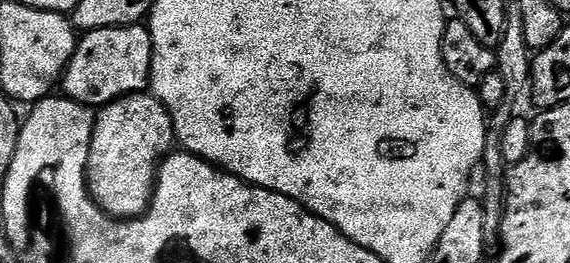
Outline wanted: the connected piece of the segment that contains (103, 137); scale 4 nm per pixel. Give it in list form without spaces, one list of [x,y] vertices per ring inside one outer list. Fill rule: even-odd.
[[[149,92],[132,93],[103,106],[95,116],[85,169],[86,184],[97,206],[115,220],[132,220],[147,212],[155,192],[159,163],[175,146],[173,123],[165,105]]]

